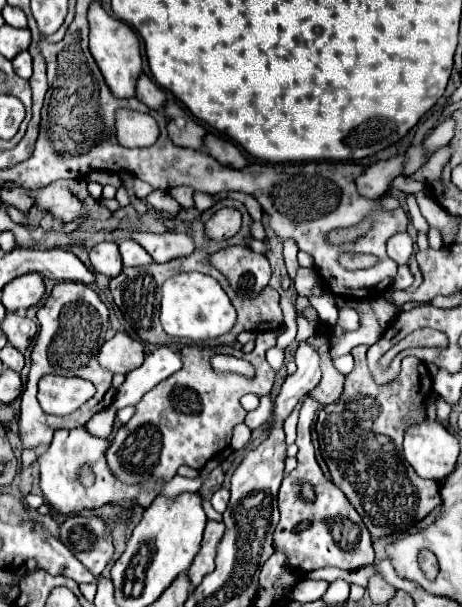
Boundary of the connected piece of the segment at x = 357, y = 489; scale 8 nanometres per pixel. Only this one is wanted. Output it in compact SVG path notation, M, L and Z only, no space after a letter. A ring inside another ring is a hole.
M365 345L351 351L355 357L355 369L345 377L341 397L321 409L317 417L317 435L321 455L331 471L333 483L349 495L349 501L357 507L357 511L361 511L371 537L377 539L401 533L421 521L429 515L429 511L441 505L441 495L439 483L415 475L413 467L409 467L401 455L401 443L407 428L403 415L423 407L427 395L432 392L427 365L417 357L405 357L399 377L393 383L377 385L369 375L365 351ZM421 381L428 381L426 396Z

